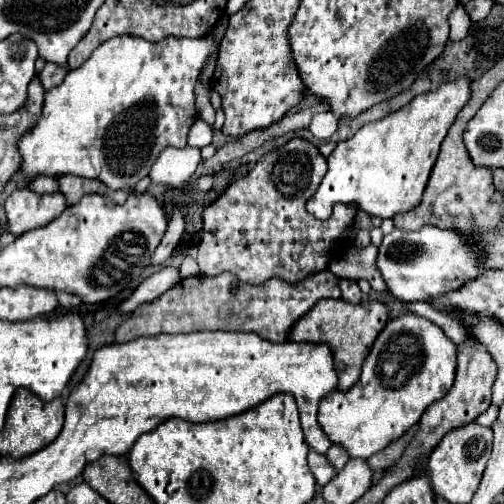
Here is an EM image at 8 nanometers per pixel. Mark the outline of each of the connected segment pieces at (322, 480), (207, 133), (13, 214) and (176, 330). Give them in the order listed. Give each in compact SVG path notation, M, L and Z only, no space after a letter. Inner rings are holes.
M309 450L309 468L311 468L311 472L317 478L317 484L321 484L321 486L331 482L335 478L335 474L337 474L337 470L327 460L327 456L325 454L317 454L313 450Z
M195 120L195 124L189 130L189 146L193 148L203 148L211 144L211 126L203 120Z
M29 188L15 190L5 202L7 224L13 234L23 234L33 228L39 228L51 220L55 220L65 208L67 198L63 192L53 194L35 194Z
M331 270L311 274L299 282L299 286L287 286L287 282L271 280L267 286L243 286L235 282L231 274L219 276L193 276L183 278L163 296L153 302L135 308L127 320L115 330L115 342L129 342L139 336L157 334L189 334L201 330L233 330L233 332L255 332L271 342L287 342L293 324L311 310L321 298L339 298L339 278Z

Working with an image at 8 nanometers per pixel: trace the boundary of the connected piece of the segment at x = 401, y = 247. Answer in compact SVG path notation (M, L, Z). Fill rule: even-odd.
M423 226L417 232L403 232L395 228L391 234L383 236L379 248L377 268L383 274L389 292L401 302L431 302L463 284L477 280L487 270L483 268L487 254L483 248L461 230Z

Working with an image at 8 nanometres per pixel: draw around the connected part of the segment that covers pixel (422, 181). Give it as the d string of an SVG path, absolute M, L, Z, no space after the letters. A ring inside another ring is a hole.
M461 76L441 84L433 92L415 96L397 112L365 124L353 138L339 142L327 158L329 170L311 202L307 202L307 210L319 220L327 220L337 202L357 202L359 210L379 218L393 218L403 210L415 208L437 160L439 146L469 98L471 80Z

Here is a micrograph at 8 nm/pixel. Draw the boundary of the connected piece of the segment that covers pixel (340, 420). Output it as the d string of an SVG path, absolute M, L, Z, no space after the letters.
M405 314L389 320L371 348L359 382L347 390L335 390L319 404L319 422L331 442L345 446L353 458L369 458L389 442L401 438L421 414L443 398L457 374L457 346L427 318Z

